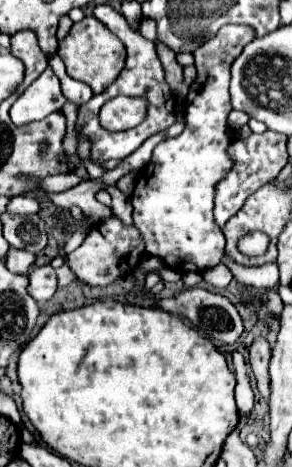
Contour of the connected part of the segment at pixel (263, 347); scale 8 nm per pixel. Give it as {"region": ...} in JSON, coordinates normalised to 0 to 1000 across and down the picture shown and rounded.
{"region":[[[901,724],[873,728],[853,749],[853,779],[880,814],[880,831],[908,857],[921,852],[921,767],[928,767],[921,732]]]}

